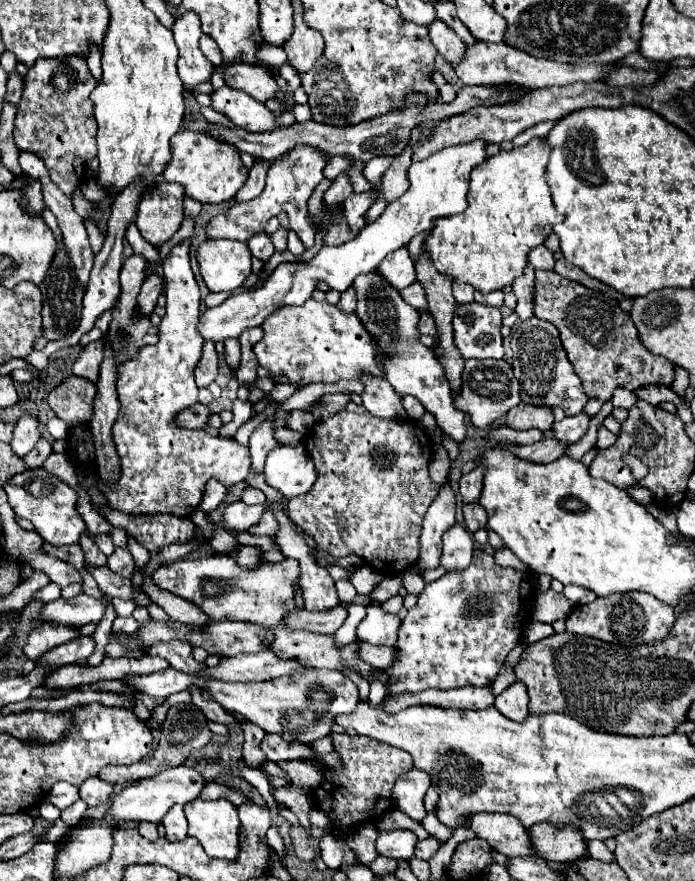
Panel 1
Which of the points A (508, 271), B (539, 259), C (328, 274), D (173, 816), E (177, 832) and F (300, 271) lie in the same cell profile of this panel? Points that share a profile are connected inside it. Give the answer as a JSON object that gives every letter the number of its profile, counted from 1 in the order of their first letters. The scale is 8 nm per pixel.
{"A":1,"B":2,"C":3,"D":4,"E":4,"F":3}

